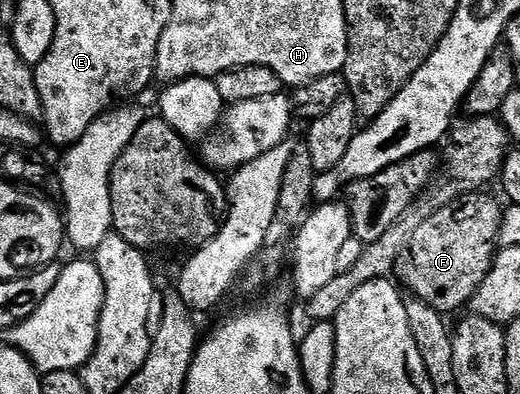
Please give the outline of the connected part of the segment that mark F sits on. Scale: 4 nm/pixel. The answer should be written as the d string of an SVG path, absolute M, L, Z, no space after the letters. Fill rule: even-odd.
M482 191L466 193L440 207L440 211L428 215L428 219L412 231L406 245L398 252L392 272L397 284L440 314L454 313L461 305L463 308L494 263L498 224L504 209L486 195Z

